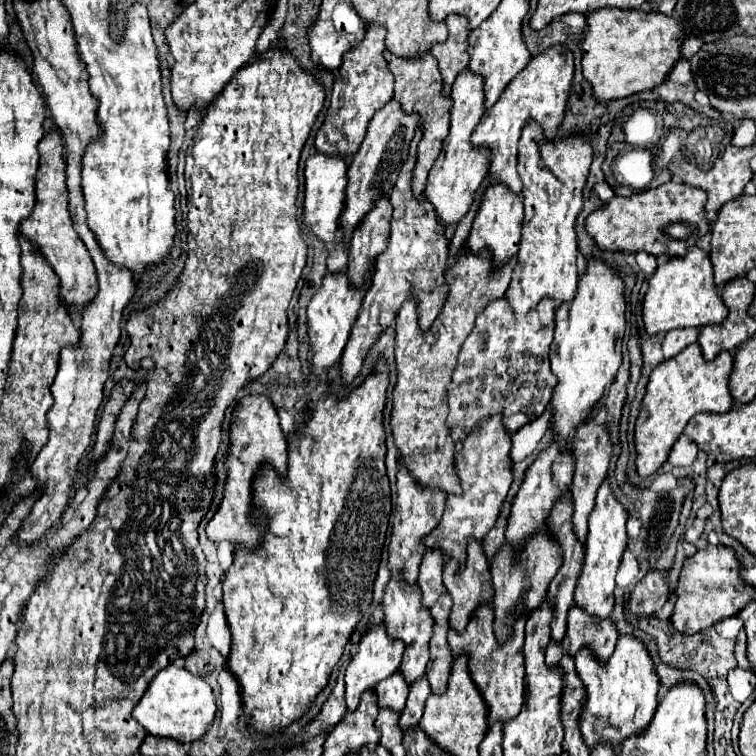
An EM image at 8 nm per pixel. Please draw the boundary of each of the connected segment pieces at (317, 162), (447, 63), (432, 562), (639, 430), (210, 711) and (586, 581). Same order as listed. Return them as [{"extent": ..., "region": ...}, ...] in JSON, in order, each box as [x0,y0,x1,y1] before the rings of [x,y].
[{"extent":[303,150,347,244],"region":[[[313,150],[311,158],[307,160],[305,168],[305,200],[303,200],[303,224],[309,224],[309,230],[323,240],[325,244],[331,244],[337,234],[337,220],[343,210],[345,200],[345,186],[347,186],[347,164],[341,156],[327,156]]]},{"extent":[429,16,469,96],"region":[[[449,16],[445,18],[445,24],[449,28],[449,38],[443,44],[435,44],[429,52],[439,62],[439,72],[443,78],[443,96],[451,92],[451,84],[463,72],[469,64],[467,56],[467,18],[461,16]]]},{"extent":[419,550,445,608],"region":[[[427,550],[421,562],[421,570],[419,570],[419,588],[423,594],[423,604],[425,608],[431,608],[441,592],[443,592],[443,582],[441,582],[441,572],[443,572],[443,564],[445,564],[445,556],[439,550]]]},{"extent":[635,344,733,478],"region":[[[697,344],[687,346],[675,358],[663,360],[649,376],[647,392],[641,402],[641,410],[635,422],[635,466],[639,478],[653,476],[667,460],[671,446],[681,436],[691,416],[699,412],[727,412],[733,406],[729,394],[729,374],[733,368],[731,352],[719,354],[713,362],[707,362]]]},{"extent":[133,664,217,744],"region":[[[171,664],[153,678],[147,694],[143,694],[133,714],[135,720],[147,730],[147,734],[175,738],[181,744],[189,744],[205,734],[205,730],[215,718],[215,710],[217,706],[211,686],[203,678],[193,676],[189,670]]]},{"extent":[575,482,627,618],"region":[[[603,482],[597,492],[595,508],[589,516],[589,534],[587,534],[587,552],[585,564],[575,586],[575,604],[587,614],[595,614],[595,618],[607,618],[613,610],[613,590],[615,590],[615,572],[621,564],[621,556],[627,548],[627,510],[613,498],[609,482]]]}]

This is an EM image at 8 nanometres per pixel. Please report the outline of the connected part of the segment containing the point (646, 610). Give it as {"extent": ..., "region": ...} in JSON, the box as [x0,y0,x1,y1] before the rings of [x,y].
{"extent":[627,572,669,616],"region":[[[649,572],[645,580],[641,580],[627,602],[627,610],[635,616],[653,616],[663,608],[669,598],[669,586],[661,572]]]}

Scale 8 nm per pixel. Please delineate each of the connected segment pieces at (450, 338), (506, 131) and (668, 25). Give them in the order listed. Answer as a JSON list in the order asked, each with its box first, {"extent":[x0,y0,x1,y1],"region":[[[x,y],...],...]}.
[{"extent":[389,252,517,494],"region":[[[481,252],[481,254],[466,253],[460,256],[455,264],[448,268],[445,274],[447,280],[447,300],[441,310],[441,314],[435,320],[435,326],[429,332],[421,332],[417,326],[417,314],[415,314],[415,304],[413,300],[403,302],[399,314],[397,314],[397,334],[395,334],[395,364],[397,364],[397,384],[393,388],[393,410],[389,418],[391,434],[395,440],[395,448],[399,452],[399,460],[407,466],[409,474],[413,474],[415,482],[421,488],[427,490],[443,490],[445,494],[459,494],[459,478],[453,472],[453,440],[449,436],[449,430],[445,426],[447,418],[447,394],[445,386],[451,382],[451,374],[457,362],[457,354],[465,342],[465,338],[471,334],[475,326],[475,316],[483,312],[483,306],[487,306],[493,300],[499,300],[505,296],[505,290],[511,282],[511,272],[517,263],[517,257],[513,257],[509,264],[505,264],[499,270],[493,270],[491,266],[491,254]]]},{"extent":[471,46,573,194],"region":[[[551,46],[537,58],[531,58],[529,66],[523,68],[523,72],[515,76],[511,84],[507,84],[495,106],[485,110],[481,122],[471,134],[473,146],[487,148],[491,154],[491,180],[505,184],[509,190],[513,190],[513,194],[521,194],[521,180],[517,174],[517,142],[521,138],[521,130],[527,122],[535,120],[543,128],[543,134],[549,138],[549,142],[557,138],[557,130],[565,116],[565,104],[571,90],[573,70],[573,54],[563,46]]]},{"extent":[581,8,683,102],"region":[[[603,8],[587,14],[587,32],[581,42],[583,78],[593,88],[597,102],[627,98],[661,84],[679,60],[679,40],[683,32],[677,22],[661,12]]]}]

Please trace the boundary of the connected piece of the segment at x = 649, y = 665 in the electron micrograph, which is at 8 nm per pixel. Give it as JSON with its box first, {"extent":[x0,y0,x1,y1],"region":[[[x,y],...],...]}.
{"extent":[575,636,659,752],"region":[[[619,636],[615,652],[605,666],[595,662],[589,650],[579,650],[575,656],[575,670],[585,688],[579,712],[579,730],[587,748],[609,744],[615,752],[619,752],[631,734],[641,734],[647,728],[657,708],[659,678],[645,646],[633,636]]]}

